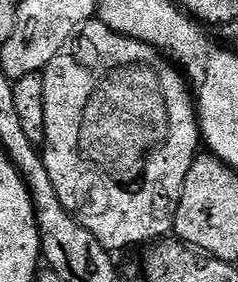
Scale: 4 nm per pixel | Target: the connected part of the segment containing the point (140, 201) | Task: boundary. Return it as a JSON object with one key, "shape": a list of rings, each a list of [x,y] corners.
{"shape":[[[91,20],[75,34],[73,42],[46,65],[41,75],[44,80],[44,140],[40,149],[44,168],[48,168],[48,177],[52,180],[52,188],[56,188],[56,196],[60,196],[60,204],[64,204],[70,215],[84,228],[88,228],[88,232],[92,232],[96,240],[100,240],[105,250],[117,252],[126,250],[129,246],[145,247],[147,244],[165,239],[174,229],[180,196],[184,192],[184,180],[188,177],[188,168],[192,168],[194,159],[200,153],[196,99],[184,81],[183,71],[155,46],[124,36],[102,22]]]}

